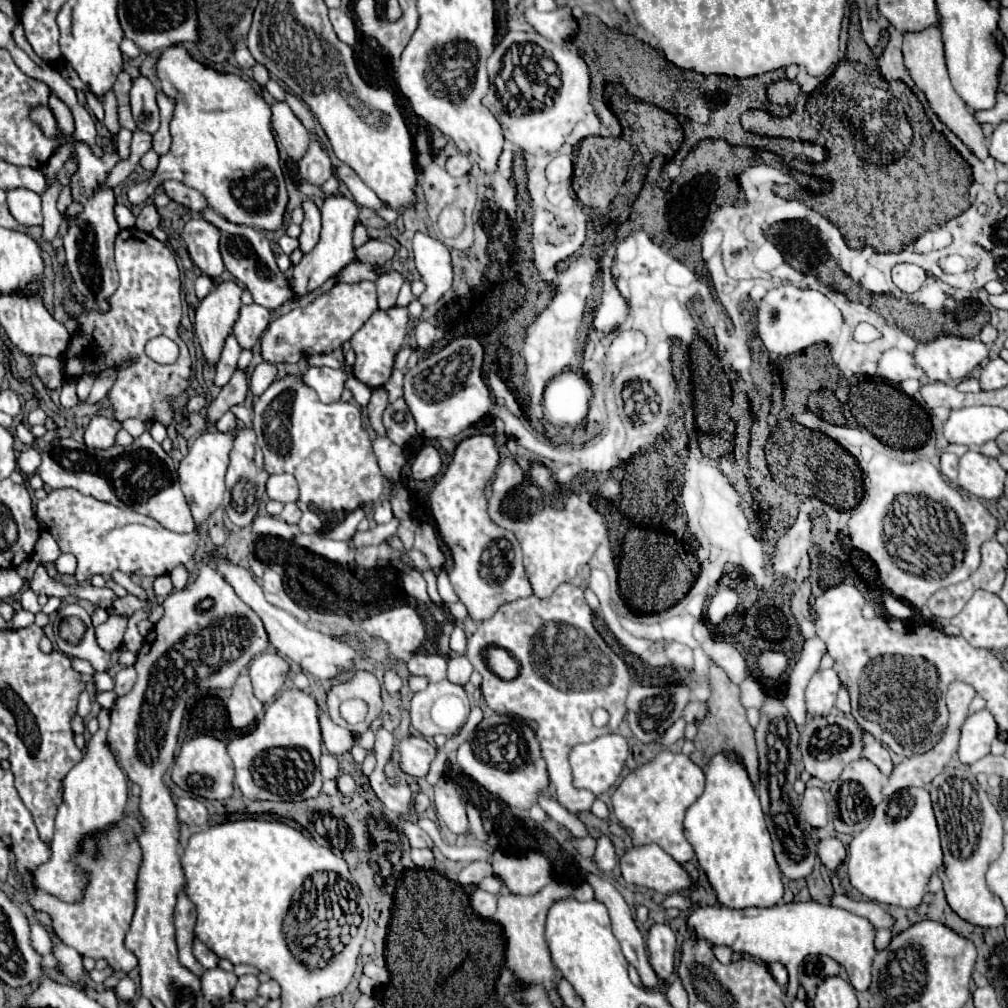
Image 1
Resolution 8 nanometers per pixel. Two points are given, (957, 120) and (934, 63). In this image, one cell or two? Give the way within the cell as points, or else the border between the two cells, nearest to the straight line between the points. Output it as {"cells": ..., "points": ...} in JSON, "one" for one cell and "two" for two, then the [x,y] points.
{"cells":"one","points":[[945,93]]}

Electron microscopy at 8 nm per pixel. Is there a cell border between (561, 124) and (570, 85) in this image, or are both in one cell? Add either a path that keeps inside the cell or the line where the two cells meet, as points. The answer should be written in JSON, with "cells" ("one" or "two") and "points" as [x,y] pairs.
{"cells":"one","points":[[565,105]]}

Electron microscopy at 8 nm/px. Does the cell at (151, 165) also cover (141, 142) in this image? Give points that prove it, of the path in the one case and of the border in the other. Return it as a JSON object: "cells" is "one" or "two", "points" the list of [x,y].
{"cells":"two","points":[[139,165],[141,157],[143,157],[143,155],[145,155],[147,151],[150,151],[153,148]]}

